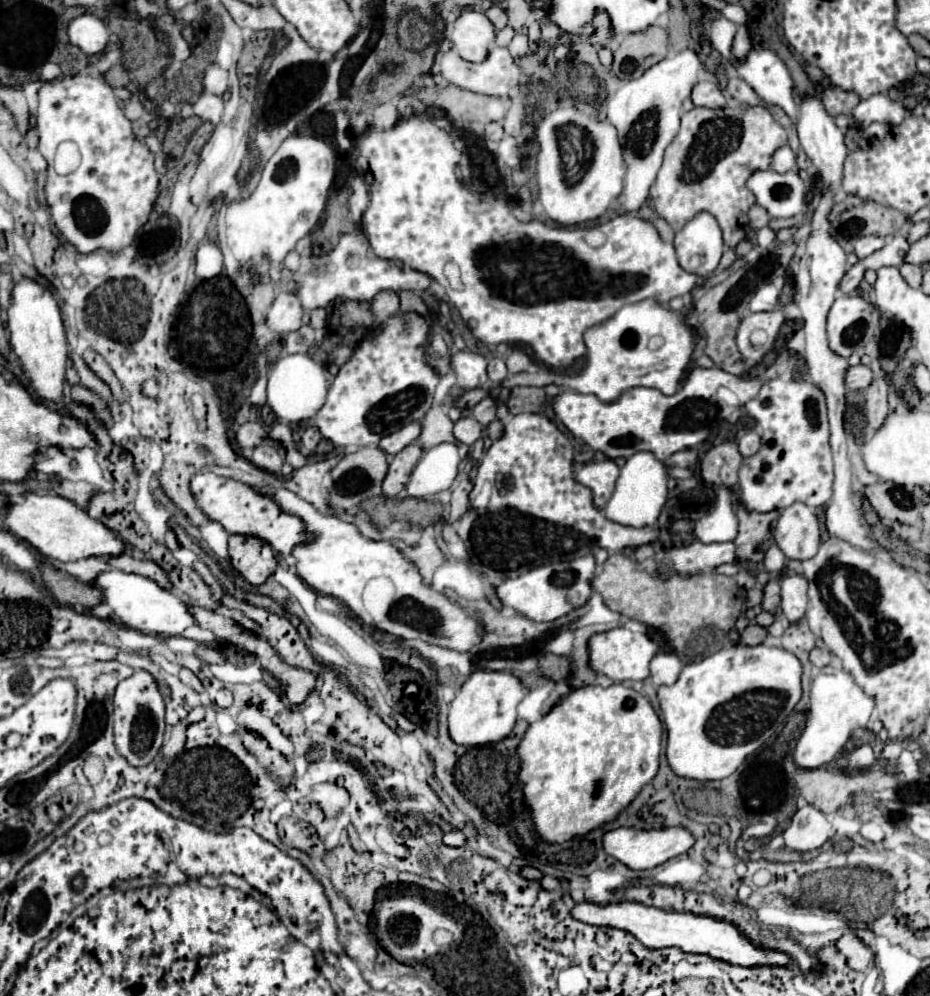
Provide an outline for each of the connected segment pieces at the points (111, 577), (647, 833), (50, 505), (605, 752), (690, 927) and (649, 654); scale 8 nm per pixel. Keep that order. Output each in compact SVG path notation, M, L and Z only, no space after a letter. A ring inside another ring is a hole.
M109 570L109 572L101 572L99 576L95 576L89 584L103 590L101 592L103 602L109 604L113 610L111 620L119 622L125 628L133 628L143 634L153 634L157 638L167 638L167 636L179 636L183 628L195 624L193 616L189 614L187 602L183 602L181 596L159 588L153 580L145 576L127 574L121 570Z
M681 826L677 828L661 828L661 830L635 830L635 828L617 828L603 836L603 848L615 860L627 864L633 870L647 870L655 868L693 846L695 838Z
M25 492L23 502L7 504L3 508L3 524L13 536L27 540L37 552L51 560L57 558L63 562L73 562L89 556L117 556L127 550L109 528L89 518L87 512L75 506L71 500L55 494Z
M589 684L589 686L583 686L583 688L575 688L571 690L569 694L565 694L551 710L549 714L545 714L543 718L539 718L537 722L531 722L527 732L523 734L523 740L521 744L517 746L517 756L521 758L521 770L519 770L519 782L521 782L521 790L523 790L523 798L525 798L525 806L529 806L529 816L531 816L531 828L533 828L533 836L537 840L543 840L547 844L563 844L575 836L583 836L583 834L589 834L591 830L599 828L601 824L607 824L607 822L613 822L619 812L623 808L627 808L635 796L641 792L643 786L647 786L653 776L657 774L657 768L659 768L659 752L661 752L661 736L663 736L663 726L661 726L661 720L659 716L655 714L655 710L651 708L649 700L635 692L633 688L627 688L623 684L611 684L607 688L603 686L595 686L595 684Z
M591 902L577 904L573 908L573 916L581 922L595 924L595 926L613 926L631 932L645 948L667 948L677 946L683 952L695 952L695 954L709 954L713 958L739 964L739 966L787 966L791 958L783 952L769 952L763 948L753 946L731 922L717 922L709 916L695 916L689 912L671 912L671 910L659 910L651 906L643 906L637 902L625 902L625 904L609 904L599 906Z
M613 628L601 634L593 634L587 640L589 666L595 674L603 674L613 682L645 680L649 676L649 662L661 650L661 644L651 640L647 634L635 634L627 628Z

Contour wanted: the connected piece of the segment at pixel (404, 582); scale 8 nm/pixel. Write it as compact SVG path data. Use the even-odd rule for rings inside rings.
M269 484L255 488L267 498L273 498L281 506L281 510L285 510L287 514L295 514L305 522L305 534L309 534L309 542L295 546L291 554L297 562L297 574L303 578L303 582L321 594L329 594L341 600L361 624L371 624L373 628L381 628L403 638L419 638L429 644L459 652L465 652L481 642L483 628L479 624L479 618L475 614L465 614L459 604L453 604L431 586L425 586L417 568L403 556L397 544L367 540L353 524L343 522L335 516L319 514L309 502L301 500L295 492L289 492L285 488L273 488ZM375 578L381 578L385 582L385 592L391 592L389 606L385 606L385 618L381 622L377 622L367 612L363 598L367 584Z

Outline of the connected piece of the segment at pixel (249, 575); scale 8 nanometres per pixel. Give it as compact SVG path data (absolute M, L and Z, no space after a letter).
M229 536L231 566L249 582L263 584L277 568L277 560L267 542L253 536Z

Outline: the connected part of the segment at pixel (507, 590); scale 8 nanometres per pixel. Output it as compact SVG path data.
M581 556L581 558L575 558L573 562L547 564L547 566L529 570L525 574L521 574L519 578L503 580L497 586L497 596L503 606L513 608L515 612L519 612L521 616L525 616L533 622L551 622L587 602L589 594L593 592L591 590L593 572L595 572L593 556Z

